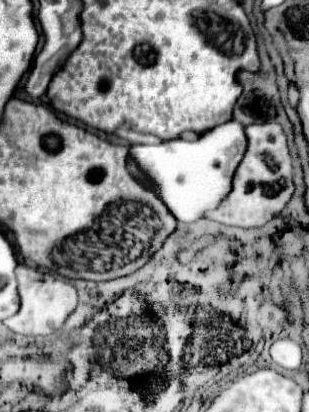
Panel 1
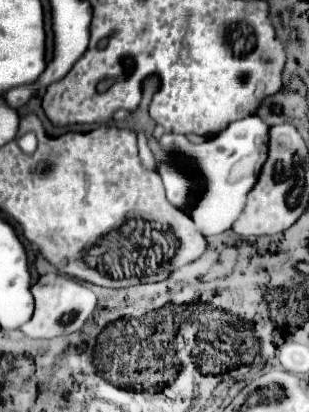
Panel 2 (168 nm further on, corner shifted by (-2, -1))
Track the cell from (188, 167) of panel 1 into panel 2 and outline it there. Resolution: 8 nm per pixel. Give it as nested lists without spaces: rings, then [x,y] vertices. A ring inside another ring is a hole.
[[[251,115],[233,121],[225,131],[217,133],[213,139],[207,139],[199,145],[187,141],[185,135],[175,135],[175,133],[165,133],[161,137],[161,145],[169,153],[177,153],[195,161],[199,173],[205,179],[205,195],[197,201],[197,205],[189,211],[189,215],[199,225],[199,229],[205,231],[205,235],[221,235],[229,231],[243,213],[247,195],[255,187],[259,171],[267,161],[269,125],[257,115]]]

